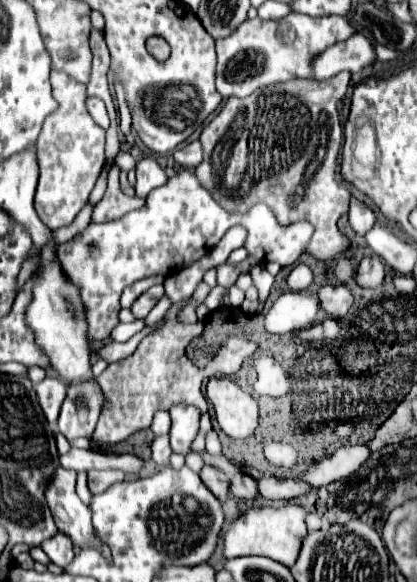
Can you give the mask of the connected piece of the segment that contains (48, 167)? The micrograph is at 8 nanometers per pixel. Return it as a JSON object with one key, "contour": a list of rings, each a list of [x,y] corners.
{"contour":[[[51,70],[51,86],[53,86],[53,98],[59,102],[59,108],[53,116],[45,120],[45,126],[41,130],[41,138],[37,140],[37,162],[39,162],[39,186],[35,194],[35,210],[39,218],[51,228],[59,230],[63,226],[69,226],[73,218],[79,214],[79,210],[87,204],[87,198],[103,170],[105,164],[105,130],[95,124],[95,120],[89,116],[85,108],[87,92],[85,86],[77,80],[69,78],[67,74]]]}

